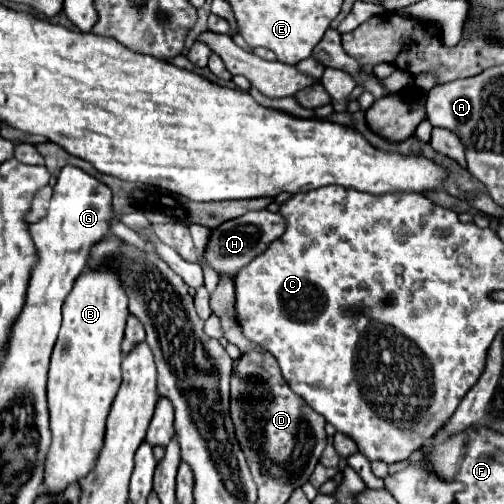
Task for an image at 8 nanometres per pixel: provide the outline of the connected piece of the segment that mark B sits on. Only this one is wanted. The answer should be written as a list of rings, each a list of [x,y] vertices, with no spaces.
[[[85,270],[75,282],[63,304],[63,326],[59,338],[55,342],[49,366],[47,380],[47,404],[49,404],[49,420],[51,420],[51,448],[45,458],[45,478],[43,492],[61,494],[71,482],[79,482],[87,472],[95,468],[99,452],[103,448],[105,438],[105,420],[109,408],[115,400],[115,394],[121,386],[121,340],[127,322],[127,296],[121,290],[119,278],[113,272],[101,270]]]

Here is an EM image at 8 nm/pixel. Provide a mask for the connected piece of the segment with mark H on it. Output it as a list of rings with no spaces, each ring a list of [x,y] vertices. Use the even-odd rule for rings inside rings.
[[[259,210],[259,212],[247,212],[235,220],[229,220],[225,224],[221,224],[219,228],[213,230],[209,244],[207,244],[207,252],[205,252],[205,260],[209,266],[213,266],[219,274],[229,274],[235,276],[245,264],[249,264],[255,256],[259,256],[273,240],[277,240],[283,232],[285,232],[287,224],[285,218],[281,214],[269,212],[269,210]]]

